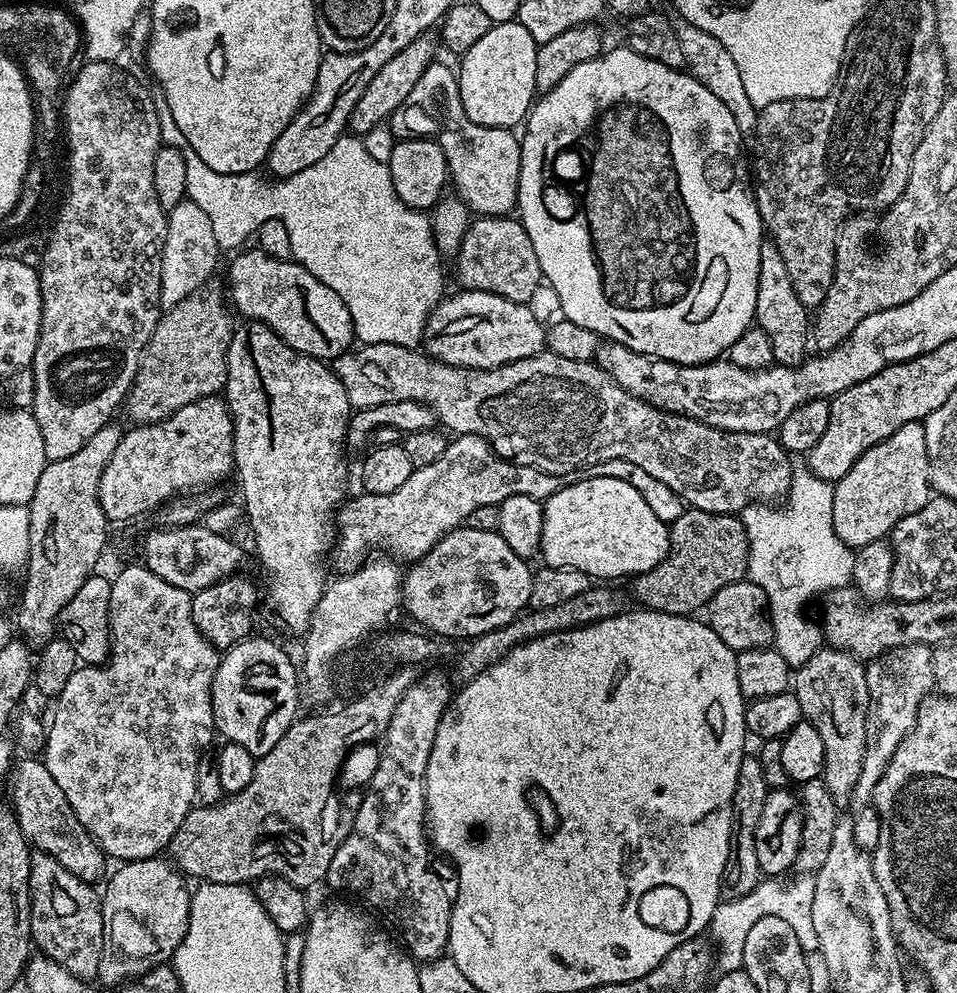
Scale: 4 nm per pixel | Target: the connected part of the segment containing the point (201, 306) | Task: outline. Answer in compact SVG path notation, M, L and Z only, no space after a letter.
M214 283L200 288L161 315L154 334L144 347L140 368L126 397L126 409L128 408L128 416L133 425L156 424L159 420L166 420L170 414L182 410L182 406L190 406L190 402L223 393L228 377L228 347L232 341L234 323L232 324L233 313L226 303L225 293L222 288L220 293L219 286Z

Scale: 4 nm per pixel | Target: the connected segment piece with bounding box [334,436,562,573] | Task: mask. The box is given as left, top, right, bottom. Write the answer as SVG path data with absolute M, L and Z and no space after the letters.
M456 436L449 439L442 458L430 462L430 466L413 468L410 478L394 494L359 494L345 499L334 516L336 564L341 573L350 572L365 563L366 557L372 554L367 552L375 548L415 562L445 532L461 527L478 506L501 504L513 494L530 494L530 498L543 502L560 487L561 477L503 460L480 436Z

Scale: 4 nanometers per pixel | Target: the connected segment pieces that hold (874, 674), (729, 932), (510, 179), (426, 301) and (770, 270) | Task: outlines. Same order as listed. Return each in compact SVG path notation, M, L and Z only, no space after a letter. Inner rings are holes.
M906 644L883 652L865 667L866 686L870 701L870 735L866 746L866 758L862 762L862 774L852 791L851 803L864 806L871 801L874 790L898 746L916 725L916 715L924 697L933 691L932 648L926 644Z
M800 874L794 876L791 882L786 881L778 878L763 879L750 894L733 897L716 905L708 928L721 947L720 952L722 960L726 964L725 967L730 968L741 963L744 942L746 942L746 936L748 936L750 929L760 918L768 916L776 916L786 920L787 924L792 926L801 948L806 953L812 954L819 949L820 943L818 942L818 934L815 933L813 918L815 877L810 874Z
M434 60L430 66L423 71L418 78L417 85L410 92L410 99L400 108L399 112L393 116L393 133L400 138L430 138L436 136L440 130L440 120L446 124L451 124L448 130L439 137L438 143L443 150L444 157L447 160L451 183L455 184L457 197L467 205L469 211L478 216L503 216L509 215L517 207L517 184L521 172L521 148L519 137L511 130L500 127L484 127L472 122L465 113L462 106L460 83L457 73L452 71L440 60ZM432 92L440 94L440 112L424 110L432 104Z
M345 134L330 146L330 150L314 166L306 166L293 176L273 179L273 184L259 180L259 175L218 174L202 162L202 158L188 154L186 162L187 199L202 206L210 217L217 246L239 249L248 235L259 233L262 222L280 220L290 233L290 246L296 263L314 274L318 282L330 286L338 298L346 302L352 319L352 331L361 345L421 343L428 313L440 303L444 292L444 274L440 270L442 253L436 247L431 219L423 211L407 208L394 190L387 164L370 158L363 139Z
M765 242L760 251L758 302L754 324L764 331L766 338L770 340L772 359L776 364L797 368L808 359L810 312L802 306L802 302L798 302L798 294L794 294L794 282L790 282L790 274L786 271L786 262L782 262L782 254L778 254L778 246L771 242Z

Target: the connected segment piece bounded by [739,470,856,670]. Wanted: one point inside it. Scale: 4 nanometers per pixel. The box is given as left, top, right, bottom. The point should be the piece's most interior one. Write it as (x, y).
(791, 551)

